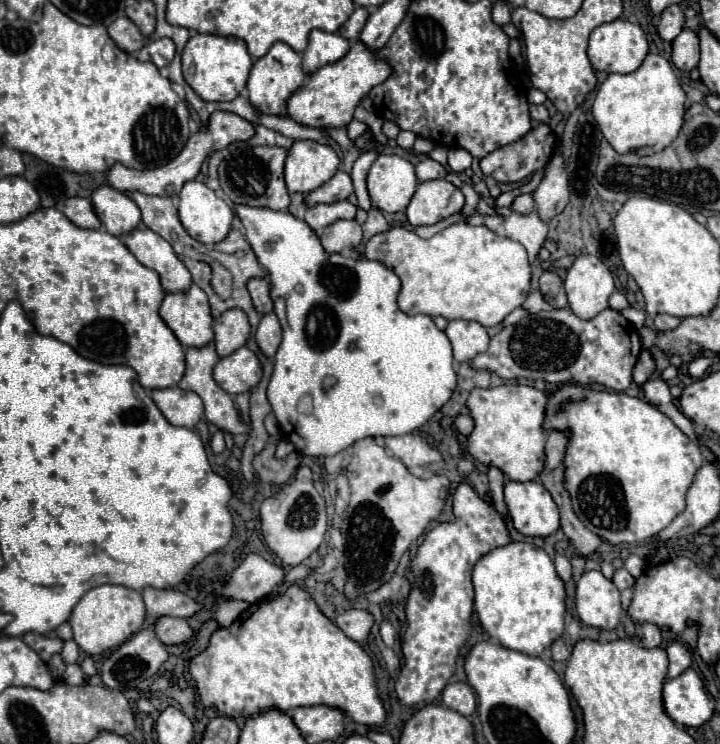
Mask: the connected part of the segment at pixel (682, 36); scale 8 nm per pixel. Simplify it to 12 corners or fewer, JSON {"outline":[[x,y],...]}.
{"outline":[[684,28],[672,42],[672,62],[682,72],[696,68],[698,34]]}

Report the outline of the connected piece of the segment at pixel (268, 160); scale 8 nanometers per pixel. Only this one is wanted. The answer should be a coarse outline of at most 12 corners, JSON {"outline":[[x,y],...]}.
{"outline":[[242,146],[218,166],[234,204],[286,210],[286,150]]}

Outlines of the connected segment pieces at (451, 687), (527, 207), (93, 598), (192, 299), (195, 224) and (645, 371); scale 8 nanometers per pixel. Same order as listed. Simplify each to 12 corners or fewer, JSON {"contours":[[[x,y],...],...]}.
{"contours":[[[452,682],[442,692],[442,704],[470,716],[476,696],[468,684]],[[532,194],[514,200],[512,210],[528,214],[534,206]],[[104,584],[68,622],[88,656],[118,648],[146,620],[140,592]],[[196,284],[166,294],[160,316],[184,348],[214,340]],[[206,184],[180,192],[180,222],[192,238],[216,244],[234,212]],[[642,350],[632,380],[642,386],[654,372],[654,358]]]}

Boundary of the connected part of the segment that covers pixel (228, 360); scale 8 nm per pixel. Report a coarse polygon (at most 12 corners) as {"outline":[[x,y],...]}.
{"outline":[[246,346],[222,358],[214,380],[232,396],[262,378],[258,356]]}

